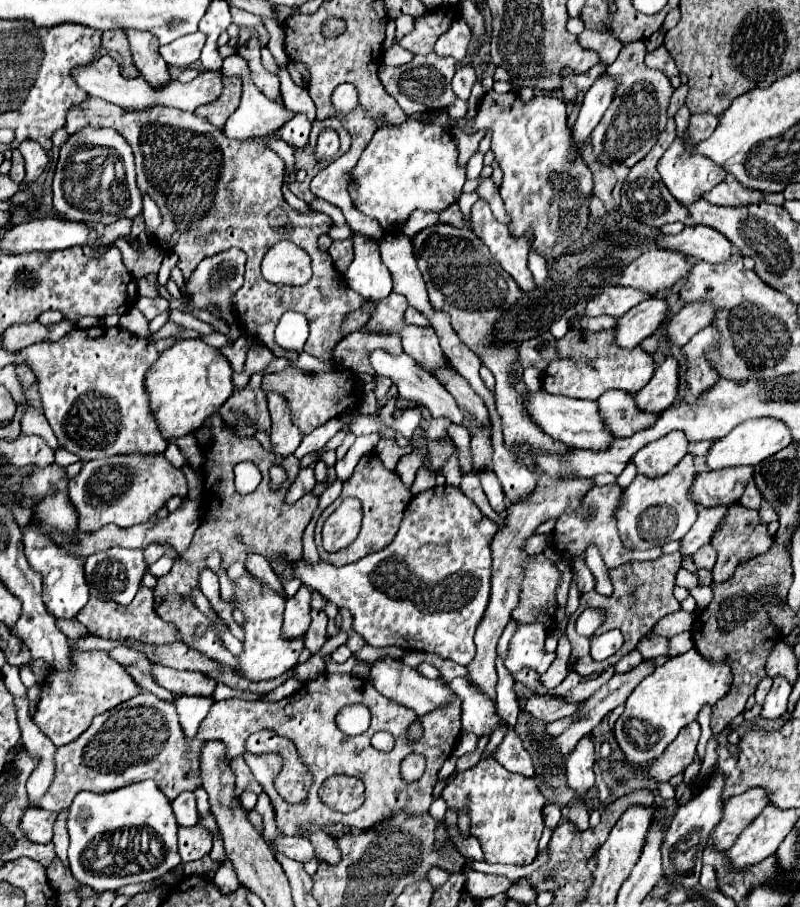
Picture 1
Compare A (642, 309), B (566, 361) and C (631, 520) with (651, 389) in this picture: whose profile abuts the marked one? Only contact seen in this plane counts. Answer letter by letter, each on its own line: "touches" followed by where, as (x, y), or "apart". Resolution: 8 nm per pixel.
A: apart
B: touches (647, 382)
C: apart

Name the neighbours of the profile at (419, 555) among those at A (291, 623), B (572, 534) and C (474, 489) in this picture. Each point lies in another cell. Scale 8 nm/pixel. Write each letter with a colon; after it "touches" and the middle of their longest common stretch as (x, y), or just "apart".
A: touches (306, 586)
B: apart
C: touches (478, 508)

